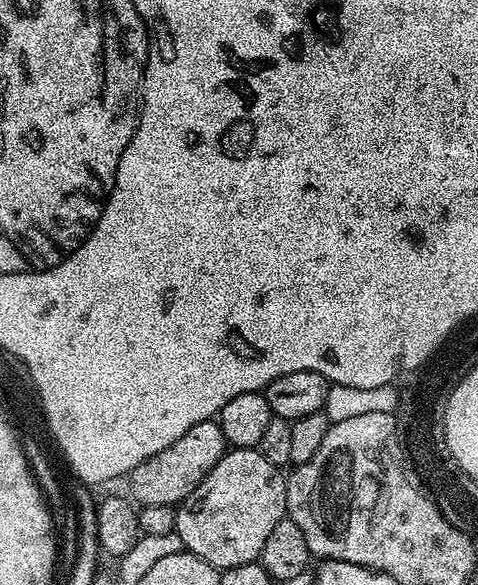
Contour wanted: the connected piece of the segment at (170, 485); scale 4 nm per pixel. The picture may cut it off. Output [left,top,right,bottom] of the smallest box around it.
[126,419,229,507]

